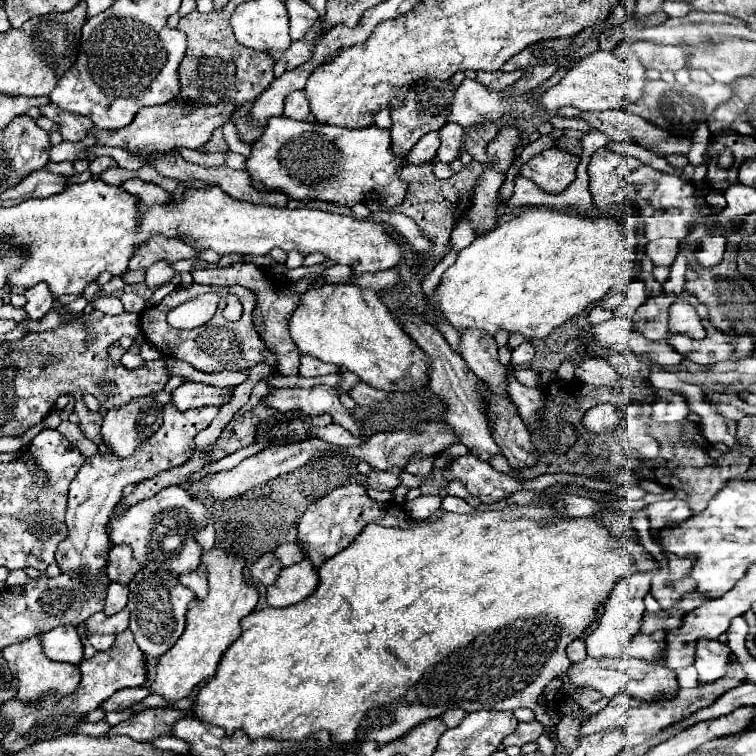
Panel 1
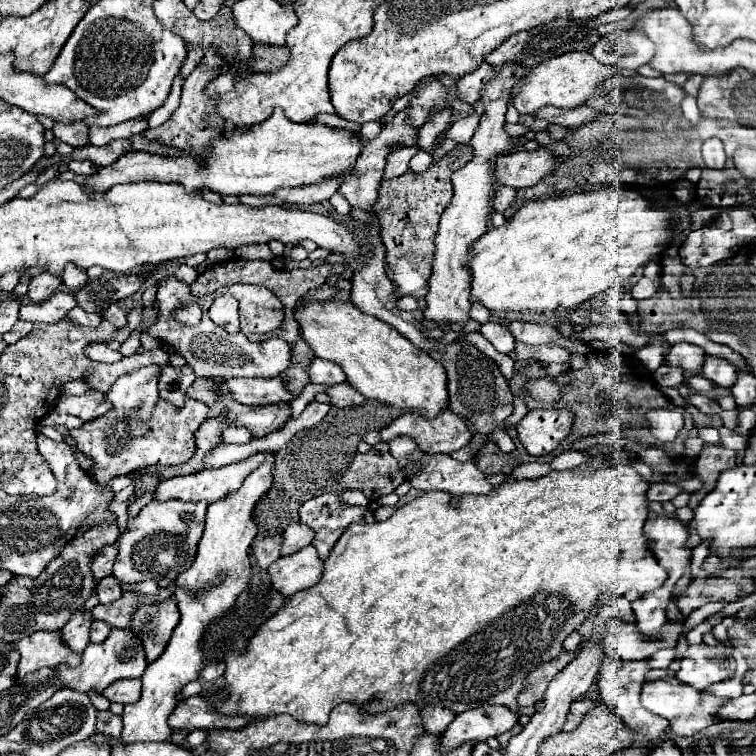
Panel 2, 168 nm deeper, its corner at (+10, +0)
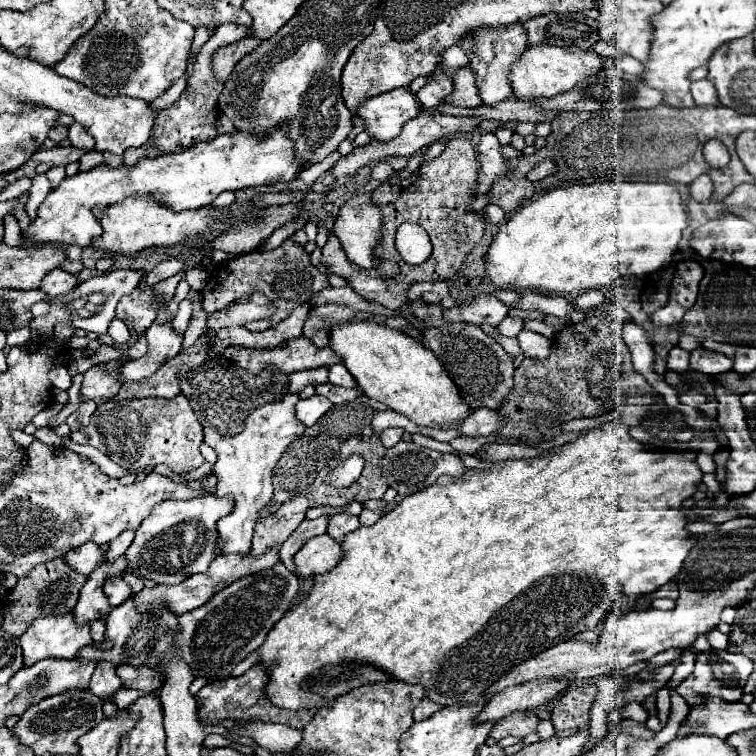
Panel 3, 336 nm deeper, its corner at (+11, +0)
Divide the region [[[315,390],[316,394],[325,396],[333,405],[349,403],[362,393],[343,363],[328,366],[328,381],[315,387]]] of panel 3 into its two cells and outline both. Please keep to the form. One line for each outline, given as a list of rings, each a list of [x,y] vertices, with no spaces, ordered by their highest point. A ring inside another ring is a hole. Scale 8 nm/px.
[[[343,363],[328,366],[328,382],[345,388],[356,387],[356,382],[353,379],[353,376],[349,374],[347,368],[343,366]]]
[[[328,381],[326,384],[315,387],[315,390],[316,394],[325,396],[325,398],[328,398],[333,405],[349,403],[362,393],[359,390],[359,387],[345,388],[343,386],[331,384]]]

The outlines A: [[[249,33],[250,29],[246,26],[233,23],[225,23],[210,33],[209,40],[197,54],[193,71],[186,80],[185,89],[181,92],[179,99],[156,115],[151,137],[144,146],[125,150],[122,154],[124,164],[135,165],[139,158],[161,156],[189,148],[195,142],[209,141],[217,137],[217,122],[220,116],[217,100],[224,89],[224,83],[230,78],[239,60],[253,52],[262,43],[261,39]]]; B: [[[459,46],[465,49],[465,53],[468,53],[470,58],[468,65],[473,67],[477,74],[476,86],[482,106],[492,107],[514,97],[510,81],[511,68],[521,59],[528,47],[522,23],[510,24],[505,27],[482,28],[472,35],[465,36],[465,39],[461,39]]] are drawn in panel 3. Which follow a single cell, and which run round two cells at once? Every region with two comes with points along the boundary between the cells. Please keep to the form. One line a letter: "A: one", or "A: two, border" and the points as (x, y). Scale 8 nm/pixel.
A: two, border (248, 35), (221, 47), (212, 56), (212, 70), (223, 83)
B: one

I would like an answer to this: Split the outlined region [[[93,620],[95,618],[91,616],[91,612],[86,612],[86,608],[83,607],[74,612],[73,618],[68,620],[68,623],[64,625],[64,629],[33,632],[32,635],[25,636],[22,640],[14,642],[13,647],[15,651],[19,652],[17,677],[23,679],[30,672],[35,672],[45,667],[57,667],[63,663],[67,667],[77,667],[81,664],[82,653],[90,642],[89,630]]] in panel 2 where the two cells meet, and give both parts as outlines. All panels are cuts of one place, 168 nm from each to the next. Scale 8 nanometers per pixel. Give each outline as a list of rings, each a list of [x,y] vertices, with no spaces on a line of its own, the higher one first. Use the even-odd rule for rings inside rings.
[[[84,607],[74,612],[73,618],[70,618],[64,629],[61,629],[61,636],[67,647],[77,653],[84,652],[90,642],[89,630],[93,620],[95,618],[91,616],[91,612],[86,612]]]
[[[61,629],[33,632],[32,635],[14,642],[13,647],[19,652],[17,664],[19,679],[40,668],[57,667],[63,663],[67,667],[77,667],[81,664],[82,654],[67,647],[61,636]]]

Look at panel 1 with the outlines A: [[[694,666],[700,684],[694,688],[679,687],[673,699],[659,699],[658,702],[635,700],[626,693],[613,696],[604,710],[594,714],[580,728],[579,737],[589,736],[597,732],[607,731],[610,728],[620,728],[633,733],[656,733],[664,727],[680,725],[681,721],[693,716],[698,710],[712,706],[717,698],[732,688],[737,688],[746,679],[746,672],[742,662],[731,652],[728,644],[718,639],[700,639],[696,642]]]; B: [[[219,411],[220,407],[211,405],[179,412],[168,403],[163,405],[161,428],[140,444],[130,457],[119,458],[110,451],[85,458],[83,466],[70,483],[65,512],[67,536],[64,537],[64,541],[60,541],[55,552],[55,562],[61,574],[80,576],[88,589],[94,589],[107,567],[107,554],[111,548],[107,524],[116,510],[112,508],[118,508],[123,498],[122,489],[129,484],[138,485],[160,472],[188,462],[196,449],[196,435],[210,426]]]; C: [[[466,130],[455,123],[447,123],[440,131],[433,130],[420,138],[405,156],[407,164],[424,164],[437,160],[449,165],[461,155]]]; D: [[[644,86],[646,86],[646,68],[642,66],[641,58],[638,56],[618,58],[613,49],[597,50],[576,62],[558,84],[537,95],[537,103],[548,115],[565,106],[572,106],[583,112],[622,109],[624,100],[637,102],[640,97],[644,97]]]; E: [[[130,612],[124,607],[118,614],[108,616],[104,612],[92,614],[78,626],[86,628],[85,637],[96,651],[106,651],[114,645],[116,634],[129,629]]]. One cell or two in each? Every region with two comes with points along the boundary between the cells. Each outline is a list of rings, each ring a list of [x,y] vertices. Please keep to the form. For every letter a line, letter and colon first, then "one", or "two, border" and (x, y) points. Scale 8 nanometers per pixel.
A: two, border (733, 655), (726, 664), (726, 671), (722, 677), (713, 682), (700, 683)
B: one
C: two, border (439, 131), (440, 142), (436, 151), (436, 159)
D: one
E: two, border (115, 634), (93, 633), (88, 637)

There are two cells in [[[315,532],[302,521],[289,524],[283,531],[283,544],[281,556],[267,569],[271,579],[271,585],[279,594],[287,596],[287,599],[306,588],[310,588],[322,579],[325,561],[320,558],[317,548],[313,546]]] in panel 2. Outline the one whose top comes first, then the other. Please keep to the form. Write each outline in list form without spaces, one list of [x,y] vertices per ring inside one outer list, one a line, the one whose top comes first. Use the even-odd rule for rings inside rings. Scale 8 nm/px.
[[[302,521],[289,524],[283,531],[282,556],[294,555],[301,548],[309,546],[314,541],[315,532]]]
[[[312,543],[301,548],[294,555],[280,556],[267,569],[271,585],[287,599],[322,579],[325,561],[320,558]]]

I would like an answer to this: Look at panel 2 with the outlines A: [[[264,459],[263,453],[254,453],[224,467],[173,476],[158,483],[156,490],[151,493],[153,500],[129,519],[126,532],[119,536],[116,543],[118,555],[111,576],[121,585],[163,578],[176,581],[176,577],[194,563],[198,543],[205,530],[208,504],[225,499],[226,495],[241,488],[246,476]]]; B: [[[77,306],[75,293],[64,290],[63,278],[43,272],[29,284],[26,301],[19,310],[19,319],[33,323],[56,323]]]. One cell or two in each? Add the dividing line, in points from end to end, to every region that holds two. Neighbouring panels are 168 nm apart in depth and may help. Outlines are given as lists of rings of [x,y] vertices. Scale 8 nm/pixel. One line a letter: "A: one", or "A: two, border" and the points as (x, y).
A: two, border (153, 500), (165, 501), (175, 498), (186, 501), (202, 500), (207, 504)
B: two, border (63, 290), (56, 290), (41, 302), (26, 300)

